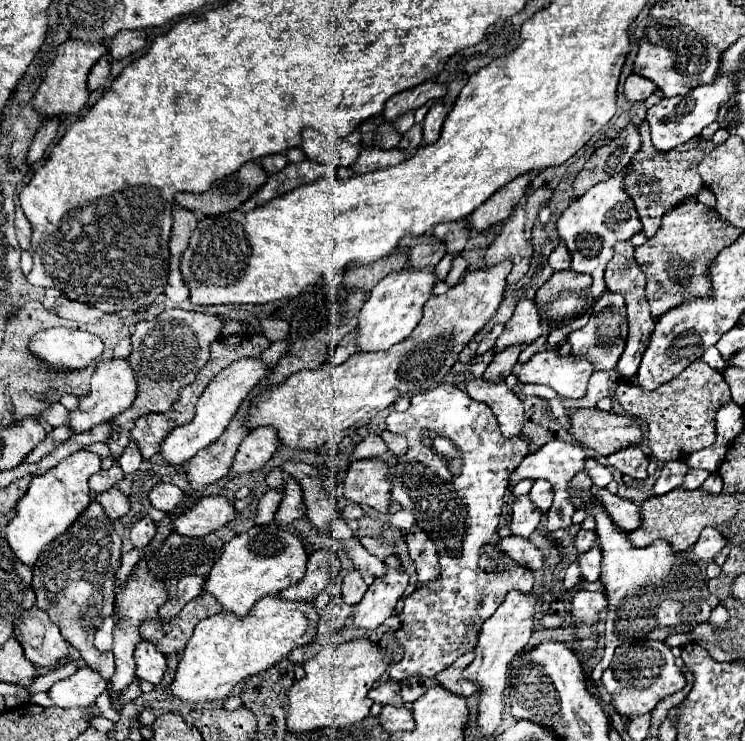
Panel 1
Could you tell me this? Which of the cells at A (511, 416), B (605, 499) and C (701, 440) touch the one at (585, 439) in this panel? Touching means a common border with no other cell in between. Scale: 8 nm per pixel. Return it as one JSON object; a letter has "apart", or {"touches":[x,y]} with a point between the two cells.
{"A":"apart","B":"apart","C":{"touches":[632,416]}}

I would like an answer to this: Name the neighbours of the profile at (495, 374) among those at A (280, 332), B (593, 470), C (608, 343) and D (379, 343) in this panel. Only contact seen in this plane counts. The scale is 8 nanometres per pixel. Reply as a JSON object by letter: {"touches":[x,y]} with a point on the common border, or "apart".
{"A":"apart","B":"apart","C":"apart","D":"apart"}

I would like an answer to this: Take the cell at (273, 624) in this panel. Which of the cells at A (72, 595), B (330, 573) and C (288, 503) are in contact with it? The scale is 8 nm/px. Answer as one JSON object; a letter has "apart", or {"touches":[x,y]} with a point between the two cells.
{"A":"apart","B":{"touches":[293,600]},"C":"apart"}

